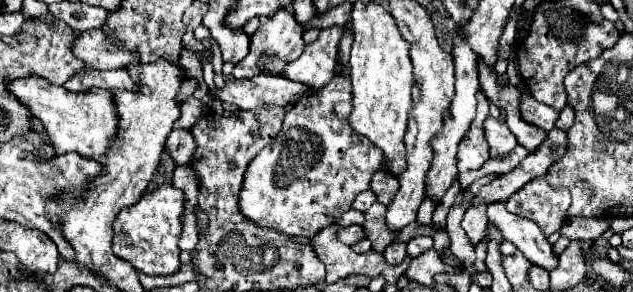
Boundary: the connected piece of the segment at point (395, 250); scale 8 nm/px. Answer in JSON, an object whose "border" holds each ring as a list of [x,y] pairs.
{"border":[[[394,242],[384,250],[384,258],[388,264],[398,266],[406,258],[406,244],[404,242]]]}

